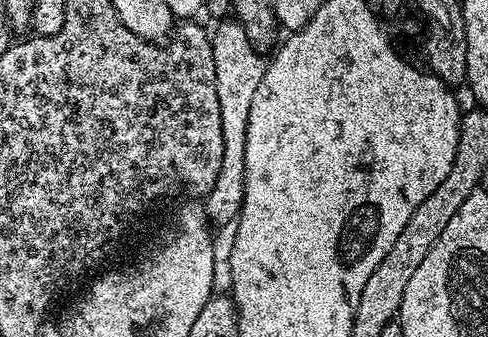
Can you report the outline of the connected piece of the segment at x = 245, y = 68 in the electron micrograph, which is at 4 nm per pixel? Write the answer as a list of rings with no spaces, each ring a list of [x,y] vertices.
[[[229,18],[220,23],[211,33],[213,61],[216,62],[216,94],[220,103],[221,129],[223,131],[224,152],[213,189],[204,198],[206,217],[219,227],[237,218],[242,211],[244,180],[244,144],[247,142],[248,111],[253,95],[266,73],[267,61],[251,43],[242,24]]]

